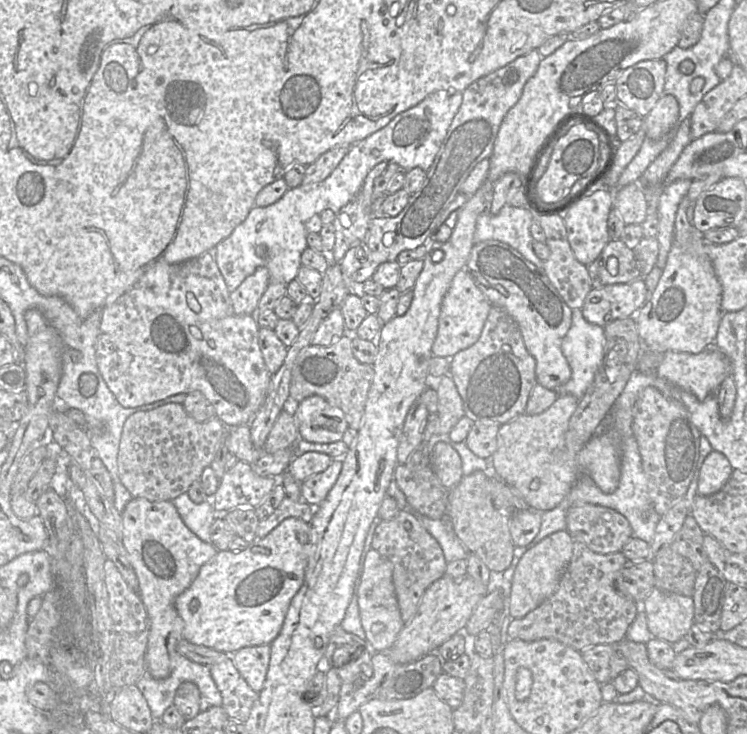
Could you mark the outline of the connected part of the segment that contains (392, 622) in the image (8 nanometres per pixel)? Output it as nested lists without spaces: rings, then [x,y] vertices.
[[[371,549],[365,556],[357,600],[361,624],[370,648],[376,653],[387,651],[394,644],[405,623],[401,618],[393,584],[393,564],[376,550]]]

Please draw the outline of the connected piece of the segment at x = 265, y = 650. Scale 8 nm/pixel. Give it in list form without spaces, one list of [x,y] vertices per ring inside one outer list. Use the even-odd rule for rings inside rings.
[[[270,645],[247,646],[231,654],[232,661],[241,676],[257,693],[264,686],[270,655]]]

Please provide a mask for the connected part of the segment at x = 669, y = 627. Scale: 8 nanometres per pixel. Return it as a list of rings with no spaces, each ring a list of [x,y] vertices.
[[[654,588],[640,604],[654,638],[673,644],[682,639],[694,624],[692,597],[666,593]]]

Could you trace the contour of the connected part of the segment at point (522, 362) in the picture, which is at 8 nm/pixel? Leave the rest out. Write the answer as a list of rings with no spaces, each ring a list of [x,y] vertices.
[[[492,306],[478,341],[452,357],[449,375],[461,396],[464,416],[474,422],[504,424],[525,414],[530,392],[538,383],[535,368],[518,323],[504,309]]]

